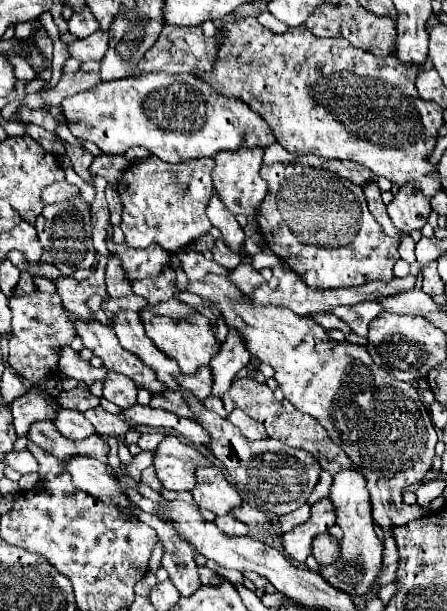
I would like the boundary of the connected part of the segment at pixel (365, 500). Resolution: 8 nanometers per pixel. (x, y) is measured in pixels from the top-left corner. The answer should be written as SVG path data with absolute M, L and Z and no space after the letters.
M351 467L345 471L339 471L333 475L333 485L329 491L329 501L335 507L337 515L337 525L343 529L343 539L341 539L341 557L339 559L345 567L321 567L323 579L333 585L339 591L353 593L353 595L365 595L369 593L371 587L377 585L377 575L381 567L381 557L383 557L383 545L379 543L375 529L373 529L373 517L371 517L371 501L369 501L369 491L365 489L365 477L359 469Z

